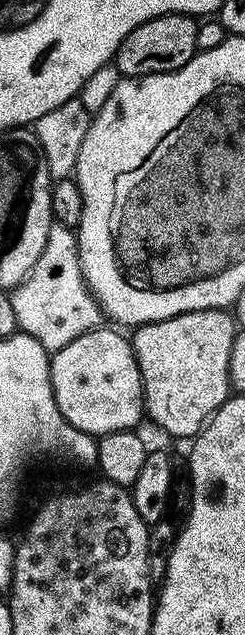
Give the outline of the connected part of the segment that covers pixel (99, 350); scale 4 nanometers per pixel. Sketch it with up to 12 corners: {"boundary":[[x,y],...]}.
{"boundary":[[115,331],[50,360],[61,413],[87,435],[138,428],[135,348]]}

